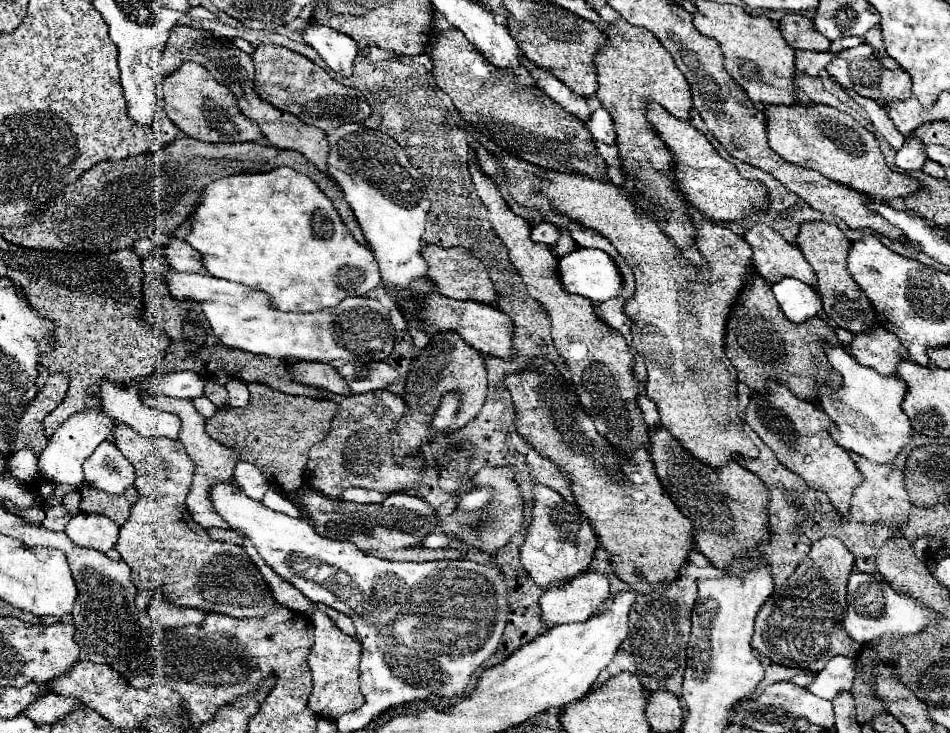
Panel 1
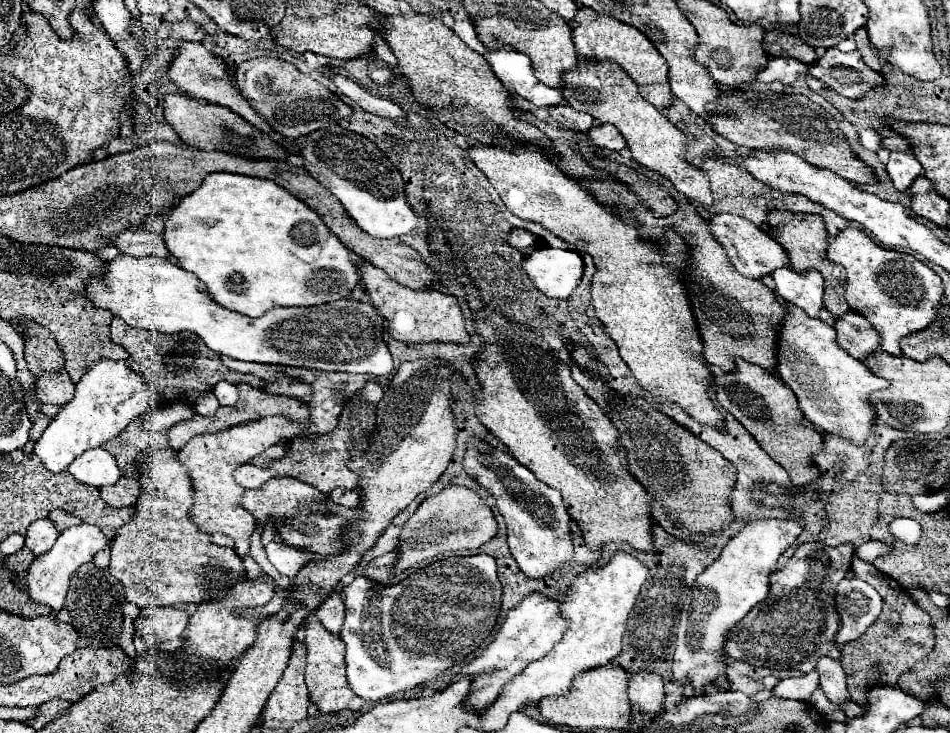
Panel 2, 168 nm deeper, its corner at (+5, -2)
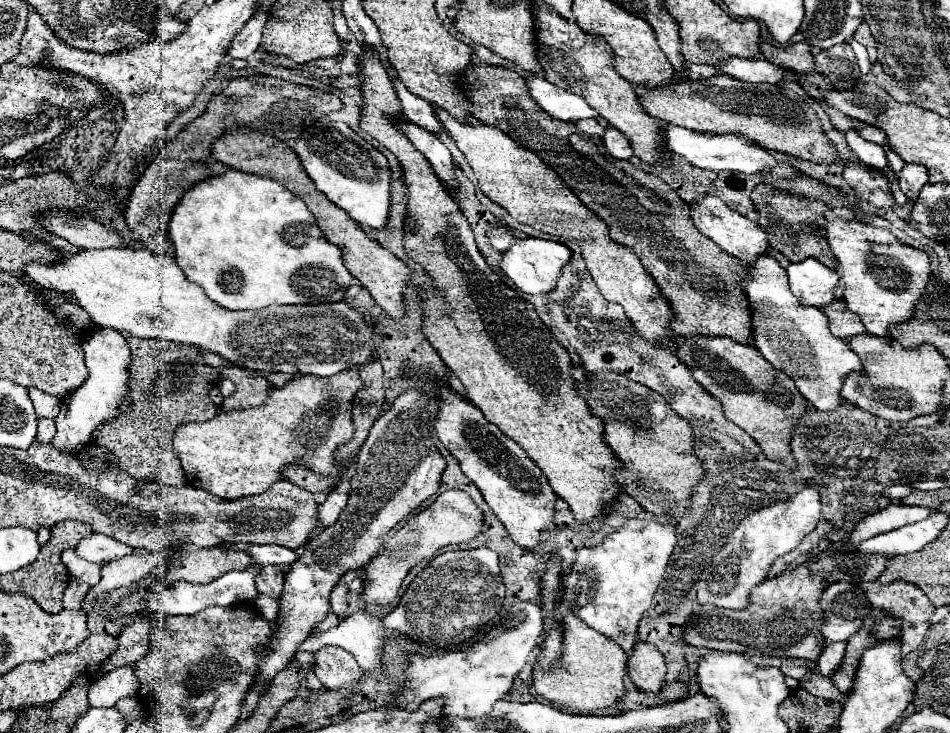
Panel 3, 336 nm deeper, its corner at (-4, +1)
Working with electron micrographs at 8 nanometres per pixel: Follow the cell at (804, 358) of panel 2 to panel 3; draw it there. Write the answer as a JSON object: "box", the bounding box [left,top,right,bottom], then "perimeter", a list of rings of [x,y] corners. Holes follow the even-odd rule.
{"box":[739,254,863,410],"perimeter":[[[761,254],[757,262],[747,266],[749,278],[741,280],[739,286],[749,300],[751,324],[753,324],[753,346],[777,368],[783,370],[797,386],[797,390],[817,408],[835,410],[841,406],[841,386],[851,372],[863,372],[861,360],[845,340],[835,338],[829,332],[825,314],[819,308],[803,306],[791,292],[787,272],[781,264]]]}

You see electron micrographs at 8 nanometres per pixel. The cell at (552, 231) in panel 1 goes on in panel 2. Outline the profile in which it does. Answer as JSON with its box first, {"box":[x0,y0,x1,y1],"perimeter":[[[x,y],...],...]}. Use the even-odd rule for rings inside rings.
{"box":[508,229,538,251],"perimeter":[[[516,229],[516,231],[512,231],[512,235],[508,237],[508,243],[510,243],[512,247],[516,247],[518,251],[530,249],[536,241],[538,241],[538,237],[536,237],[534,233],[526,231],[526,229]]]}

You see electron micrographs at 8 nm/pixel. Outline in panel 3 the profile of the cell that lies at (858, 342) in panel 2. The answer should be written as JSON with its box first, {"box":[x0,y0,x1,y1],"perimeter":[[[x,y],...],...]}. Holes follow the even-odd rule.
{"box":[821,300,865,338],"perimeter":[[[835,300],[833,304],[827,304],[821,308],[829,320],[829,330],[837,338],[851,338],[857,334],[865,334],[865,326],[861,324],[859,316],[849,312],[845,300]]]}

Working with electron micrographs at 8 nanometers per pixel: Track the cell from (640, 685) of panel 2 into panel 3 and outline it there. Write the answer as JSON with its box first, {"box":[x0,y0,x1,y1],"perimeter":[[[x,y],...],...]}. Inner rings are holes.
{"box":[627,642,665,694],"perimeter":[[[637,642],[627,658],[627,674],[639,690],[657,694],[665,682],[663,654],[649,642]]]}

